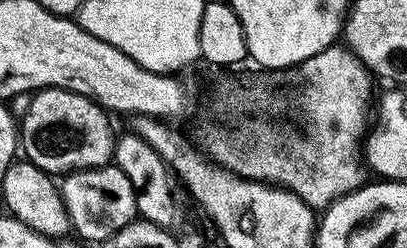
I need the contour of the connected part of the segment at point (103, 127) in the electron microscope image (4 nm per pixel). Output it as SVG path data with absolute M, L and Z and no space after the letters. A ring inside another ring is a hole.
M44 87L33 92L28 102L26 112L20 115L20 147L23 152L26 150L25 158L40 170L49 173L89 171L92 167L105 167L113 160L116 131L110 128L111 116L91 99L68 89Z

